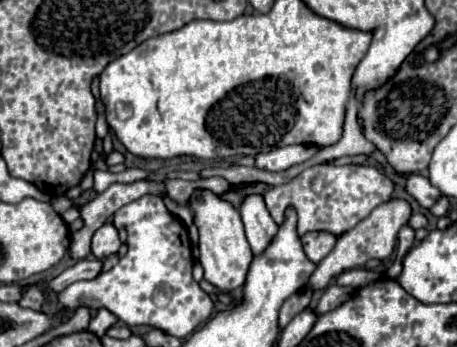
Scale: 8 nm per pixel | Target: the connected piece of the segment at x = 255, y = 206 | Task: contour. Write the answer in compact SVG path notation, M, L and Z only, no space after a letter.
M248 194L240 204L240 216L244 222L246 238L252 246L252 252L262 254L266 246L272 242L274 234L278 232L274 218L268 214L268 208L264 206L264 196Z

